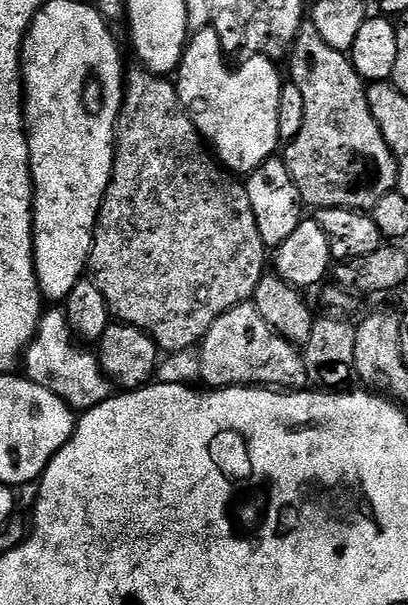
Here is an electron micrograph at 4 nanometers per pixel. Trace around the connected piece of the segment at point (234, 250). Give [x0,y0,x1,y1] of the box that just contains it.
[87,69,266,354]

